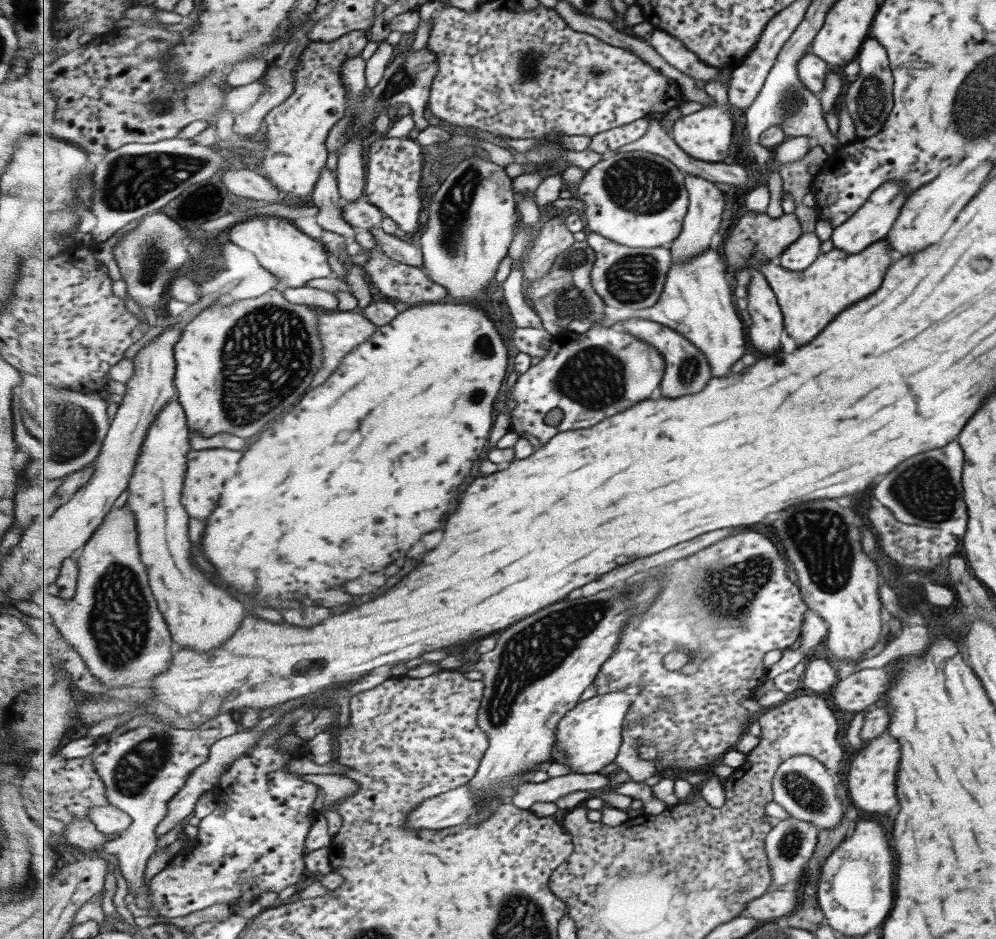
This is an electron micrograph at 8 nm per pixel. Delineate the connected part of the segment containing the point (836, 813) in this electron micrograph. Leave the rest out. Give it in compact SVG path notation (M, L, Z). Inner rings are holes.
M806 755L795 756L785 760L776 773L774 802L790 816L813 824L817 830L829 830L841 822L841 816L844 814L835 789L835 780L827 774L827 770L818 760Z

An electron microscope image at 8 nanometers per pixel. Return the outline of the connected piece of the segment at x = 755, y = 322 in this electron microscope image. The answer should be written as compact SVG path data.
M747 269L743 276L749 279L747 309L752 319L749 339L759 352L771 356L781 350L781 336L786 330L784 312L770 282L759 269Z

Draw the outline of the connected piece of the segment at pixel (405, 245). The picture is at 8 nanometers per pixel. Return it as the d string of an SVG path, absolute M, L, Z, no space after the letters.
M380 226L372 227L370 232L374 239L381 243L383 251L385 251L389 257L402 264L409 264L411 266L423 268L423 249L421 249L421 247L417 248L417 246L413 246L413 244L406 240L406 236L397 237L389 234Z

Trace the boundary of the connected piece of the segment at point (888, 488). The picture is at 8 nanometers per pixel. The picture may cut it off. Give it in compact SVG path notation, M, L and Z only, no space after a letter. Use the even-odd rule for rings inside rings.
M957 442L947 444L945 448L935 448L920 452L901 462L895 470L883 476L873 486L873 498L891 511L895 520L903 524L928 526L941 529L955 538L961 538L966 532L967 511L961 498L959 476L963 466L963 454Z

